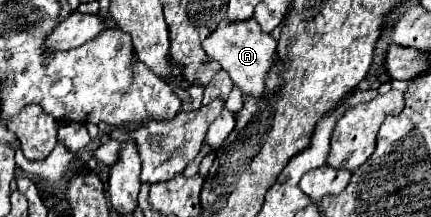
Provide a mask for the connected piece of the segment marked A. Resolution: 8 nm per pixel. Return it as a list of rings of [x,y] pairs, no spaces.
[[[225,19],[223,23],[217,25],[217,29],[201,43],[207,55],[211,55],[215,61],[221,63],[221,67],[229,73],[233,83],[243,91],[243,95],[253,95],[259,97],[265,87],[265,75],[273,65],[275,57],[275,47],[277,41],[269,35],[263,33],[259,23],[255,19],[247,19],[243,23],[231,23]]]

